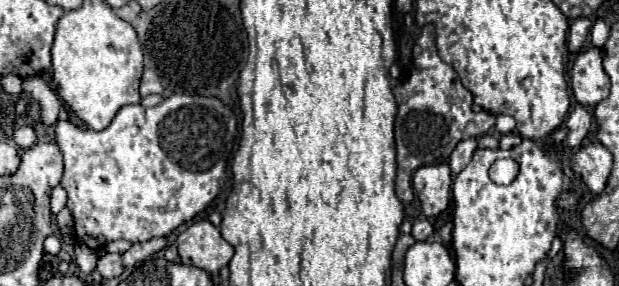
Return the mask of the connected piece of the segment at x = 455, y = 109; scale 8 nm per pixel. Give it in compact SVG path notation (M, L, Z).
M426 24L422 34L412 50L412 74L406 82L404 90L396 92L398 114L394 122L394 138L396 138L396 160L398 160L398 176L396 176L396 196L404 204L414 202L412 192L412 176L420 166L446 162L452 150L468 138L484 136L492 126L496 116L474 116L472 112L472 94L462 86L458 74L452 66L444 64L436 50L436 28Z

